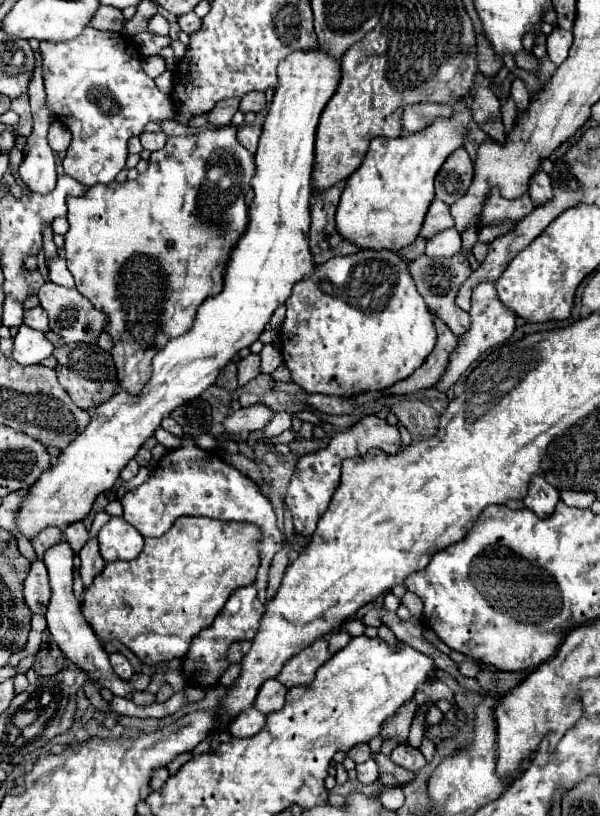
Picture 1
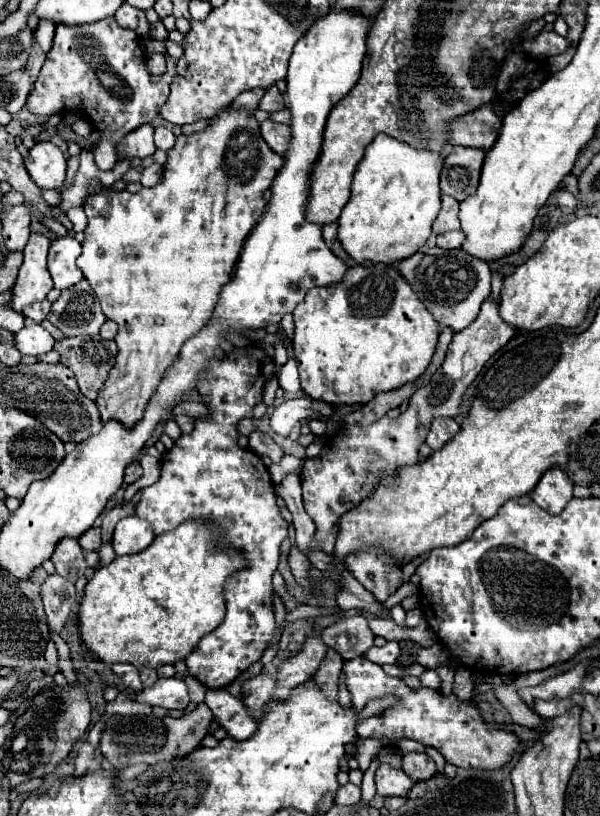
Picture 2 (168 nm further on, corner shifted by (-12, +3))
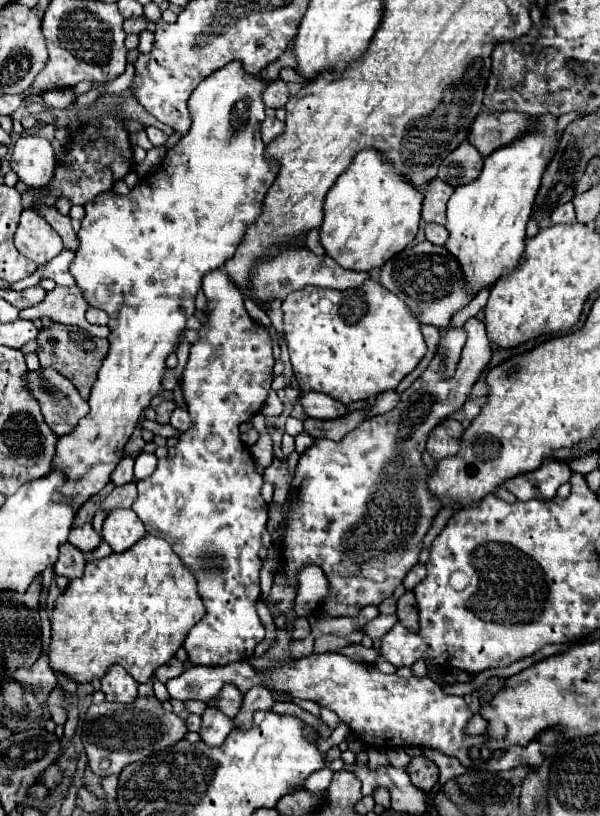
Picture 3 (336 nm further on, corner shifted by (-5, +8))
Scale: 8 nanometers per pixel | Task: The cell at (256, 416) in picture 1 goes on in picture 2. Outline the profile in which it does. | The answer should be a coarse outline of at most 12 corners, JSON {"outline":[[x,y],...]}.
{"outline":[[300,397],[276,405],[270,425],[288,435],[298,421],[330,417],[332,405]]}

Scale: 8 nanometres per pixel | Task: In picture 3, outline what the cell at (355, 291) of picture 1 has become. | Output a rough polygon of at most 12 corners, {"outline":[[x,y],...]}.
{"outline":[[373,278],[283,300],[299,388],[397,388],[421,322]]}

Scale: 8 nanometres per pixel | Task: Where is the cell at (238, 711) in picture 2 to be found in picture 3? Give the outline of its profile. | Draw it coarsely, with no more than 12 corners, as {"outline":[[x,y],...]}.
{"outline":[[209,706],[201,718],[201,740],[223,744],[235,728],[233,718],[217,706]]}

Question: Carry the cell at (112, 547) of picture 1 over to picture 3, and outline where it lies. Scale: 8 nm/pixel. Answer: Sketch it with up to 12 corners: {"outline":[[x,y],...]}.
{"outline":[[111,510],[103,540],[125,552],[145,534],[133,510]]}

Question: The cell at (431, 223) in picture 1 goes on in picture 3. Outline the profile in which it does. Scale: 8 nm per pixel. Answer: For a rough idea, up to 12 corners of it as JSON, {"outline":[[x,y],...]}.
{"outline":[[443,180],[425,188],[423,220],[445,224],[445,206],[453,188]]}

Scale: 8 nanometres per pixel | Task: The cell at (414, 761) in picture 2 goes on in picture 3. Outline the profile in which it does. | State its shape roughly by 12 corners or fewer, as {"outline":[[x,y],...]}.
{"outline":[[413,756],[405,770],[423,792],[439,778],[435,762]]}

